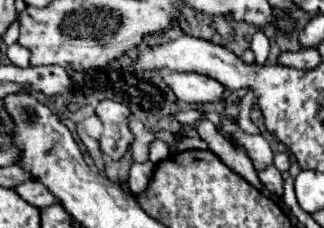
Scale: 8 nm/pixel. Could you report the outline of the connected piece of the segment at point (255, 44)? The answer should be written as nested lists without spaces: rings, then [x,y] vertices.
[[[258,30],[256,34],[254,34],[254,38],[252,38],[252,52],[254,52],[254,56],[256,56],[256,62],[258,64],[264,64],[266,62],[266,58],[268,58],[268,50],[270,50],[270,44],[268,44],[268,38],[266,38],[266,34],[262,32],[262,30]]]

